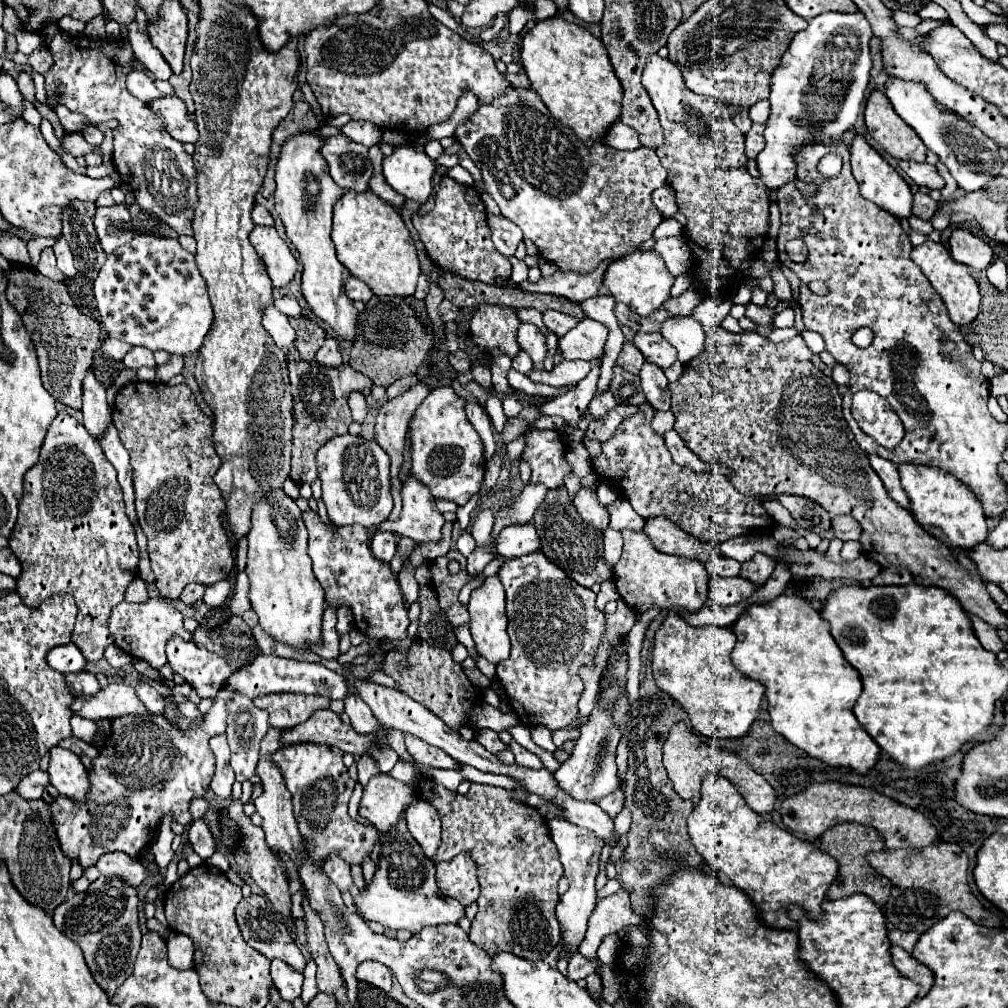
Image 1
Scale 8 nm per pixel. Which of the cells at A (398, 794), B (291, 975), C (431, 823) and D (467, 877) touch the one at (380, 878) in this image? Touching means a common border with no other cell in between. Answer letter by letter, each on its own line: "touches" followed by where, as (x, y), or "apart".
A: touches (392, 826)
B: apart
C: touches (415, 839)
D: touches (441, 893)

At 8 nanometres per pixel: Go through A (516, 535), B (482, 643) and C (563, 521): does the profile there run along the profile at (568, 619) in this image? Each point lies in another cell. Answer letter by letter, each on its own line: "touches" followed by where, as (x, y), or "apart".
A: touches (523, 555)
B: touches (506, 617)
C: touches (562, 570)

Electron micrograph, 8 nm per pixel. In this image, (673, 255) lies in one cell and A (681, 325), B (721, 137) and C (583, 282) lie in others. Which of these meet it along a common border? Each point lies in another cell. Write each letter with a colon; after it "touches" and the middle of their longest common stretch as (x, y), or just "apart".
A: apart
B: touches (689, 250)
C: apart

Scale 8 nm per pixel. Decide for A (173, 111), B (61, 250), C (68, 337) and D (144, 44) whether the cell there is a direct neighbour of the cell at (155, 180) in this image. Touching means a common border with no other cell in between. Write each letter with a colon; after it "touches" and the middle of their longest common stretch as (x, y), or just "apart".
A: touches (163, 125)
B: apart
C: apart
D: touches (132, 48)

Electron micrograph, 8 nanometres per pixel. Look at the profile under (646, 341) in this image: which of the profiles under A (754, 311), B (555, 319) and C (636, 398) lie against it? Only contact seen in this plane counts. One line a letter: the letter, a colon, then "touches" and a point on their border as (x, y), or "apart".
A: apart
B: apart
C: apart

